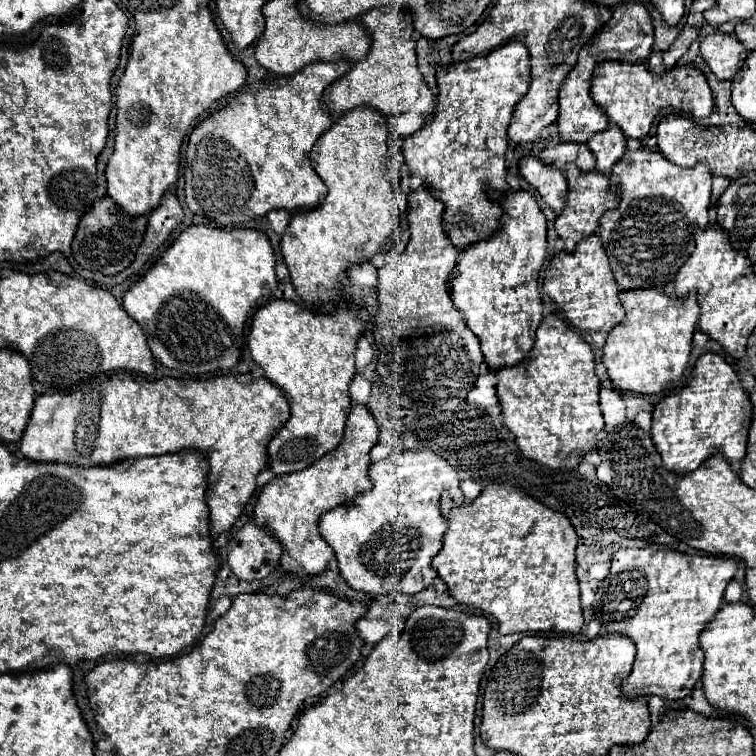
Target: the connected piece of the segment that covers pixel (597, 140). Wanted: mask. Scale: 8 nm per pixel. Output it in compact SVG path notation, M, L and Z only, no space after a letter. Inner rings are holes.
M610 123L608 129L592 135L588 147L596 155L596 171L608 175L614 163L618 163L626 151L626 137L618 125Z

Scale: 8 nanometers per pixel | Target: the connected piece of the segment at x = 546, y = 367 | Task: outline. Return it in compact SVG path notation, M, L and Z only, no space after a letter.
M546 317L538 331L534 349L514 367L496 371L498 401L504 425L516 435L520 451L552 469L574 469L582 453L592 451L604 429L598 405L600 379L594 373L594 353L580 333L558 317Z

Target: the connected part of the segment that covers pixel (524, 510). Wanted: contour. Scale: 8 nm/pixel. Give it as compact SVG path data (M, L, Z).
M488 485L472 503L452 507L444 545L432 565L460 603L494 615L502 635L520 631L578 633L584 625L584 617L574 561L576 543L578 535L562 511L550 509L512 485Z

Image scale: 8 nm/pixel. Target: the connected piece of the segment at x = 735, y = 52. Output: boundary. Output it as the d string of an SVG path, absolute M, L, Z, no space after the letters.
M714 31L712 35L704 37L700 51L708 67L722 81L732 79L748 57L748 49L734 35L722 31Z

